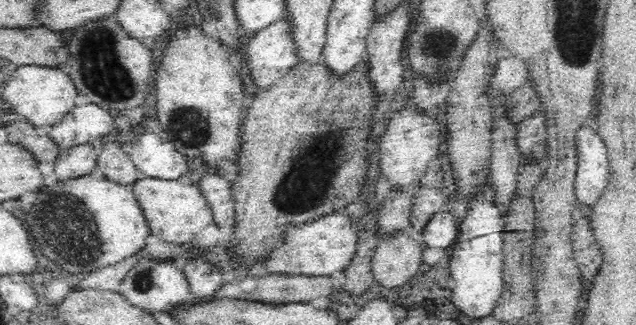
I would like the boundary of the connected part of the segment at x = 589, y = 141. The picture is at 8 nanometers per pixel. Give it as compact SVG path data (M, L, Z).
M581 127L576 134L576 143L578 168L575 196L579 204L592 206L610 180L610 160L598 130Z

